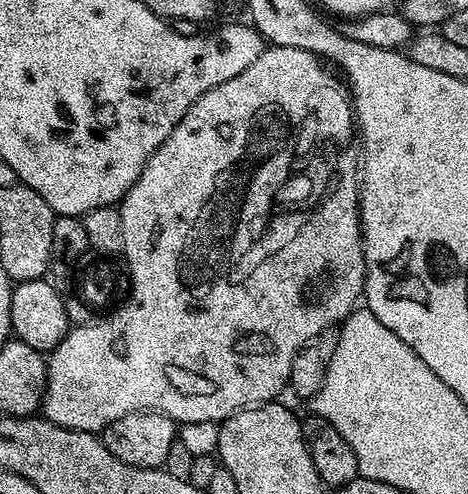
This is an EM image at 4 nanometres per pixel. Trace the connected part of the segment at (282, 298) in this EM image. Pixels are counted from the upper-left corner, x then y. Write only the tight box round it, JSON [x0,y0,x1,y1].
[40,43,366,435]

